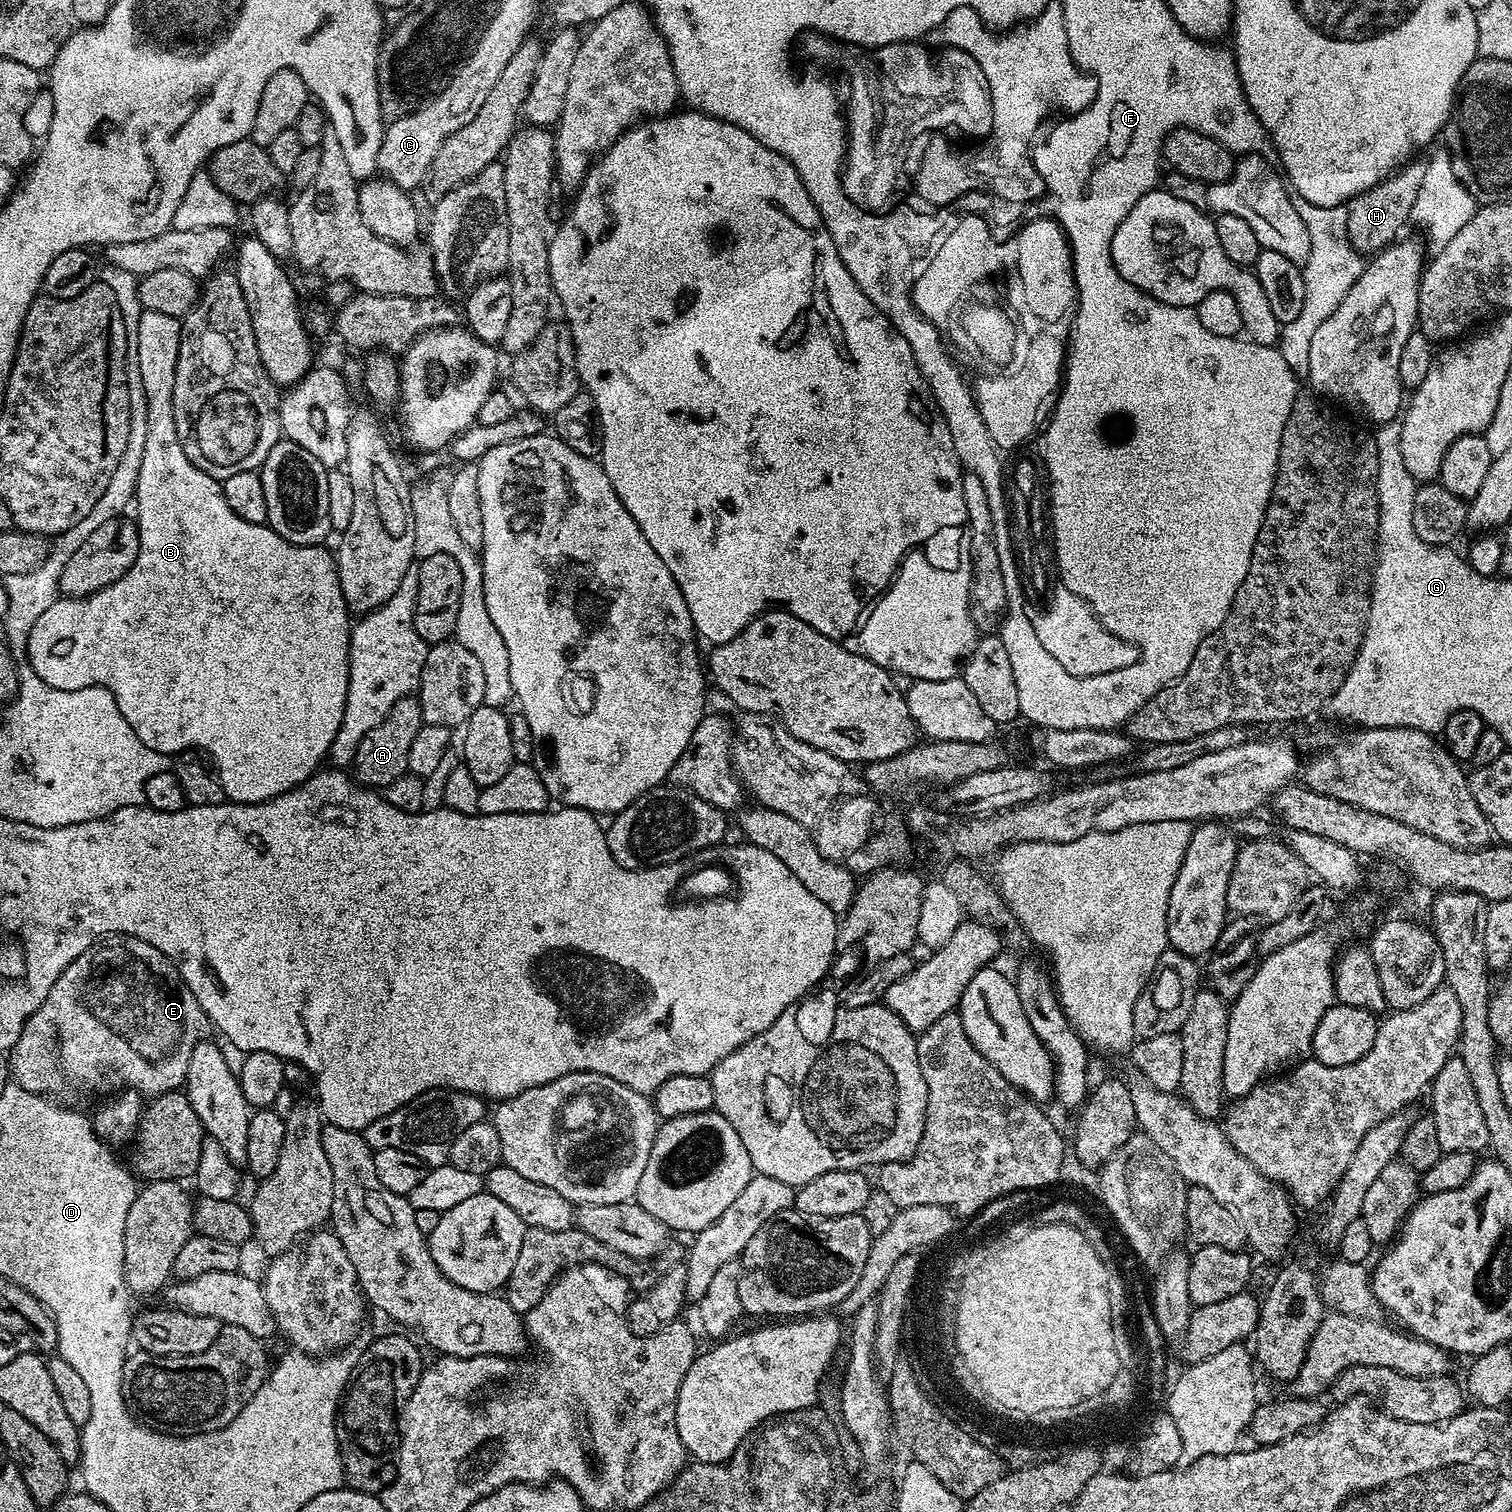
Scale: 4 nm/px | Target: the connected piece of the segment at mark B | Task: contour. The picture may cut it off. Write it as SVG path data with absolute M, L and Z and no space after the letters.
M172 402L149 404L149 420L146 422L146 428L148 430L146 433L146 446L143 447L142 468L138 473L134 499L134 510L136 508L134 519L136 527L140 530L140 549L136 555L136 560L130 566L130 570L126 570L126 574L122 574L122 578L118 578L118 582L114 582L94 594L72 599L56 599L39 616L38 622L34 622L34 626L30 630L26 662L34 670L34 674L38 674L38 678L42 678L42 682L46 682L46 686L54 686L58 690L82 690L83 688L105 688L110 690L110 694L114 694L114 702L118 702L118 710L122 710L122 718L126 718L126 722L130 722L130 730L134 730L134 734L138 734L138 738L142 738L142 742L146 742L146 746L150 746L154 750L165 754L179 754L189 750L199 750L201 753L209 752L213 760L211 760L211 763L220 777L221 786L224 787L225 797L231 803L257 804L258 802L266 802L278 794L290 791L291 788L297 788L302 782L306 782L310 777L316 775L318 769L325 763L331 743L334 742L334 736L338 734L339 727L342 726L343 710L346 709L347 683L350 682L350 646L353 625L350 621L348 622L350 613L340 589L340 579L336 573L336 557L329 549L327 552L327 547L315 544L291 544L286 542L286 538L282 538L275 530L269 528L267 524L255 524L238 518L238 514L234 514L234 510L230 510L230 506L226 503L221 481L214 479L202 470L198 470L198 466L194 466L194 462L190 462L190 458L186 458L186 450L182 450L182 442L178 442Z

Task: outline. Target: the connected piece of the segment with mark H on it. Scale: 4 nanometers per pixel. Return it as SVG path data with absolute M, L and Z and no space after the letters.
M1413 158L1407 164L1397 168L1391 176L1375 184L1370 190L1348 201L1346 234L1350 234L1350 242L1354 250L1371 258L1376 253L1384 251L1401 235L1399 232L1403 230L1404 223L1407 225L1411 221L1411 211L1414 209L1414 202L1417 201L1418 190L1421 189L1426 168L1423 159Z

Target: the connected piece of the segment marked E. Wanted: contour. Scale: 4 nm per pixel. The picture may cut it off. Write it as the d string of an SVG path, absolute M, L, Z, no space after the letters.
M113 934L105 936L103 940L97 940L95 944L82 950L82 954L78 954L78 958L74 958L74 962L70 962L70 966L66 966L62 974L58 974L58 982L54 982L54 986L50 986L50 994L46 994L46 1002L42 1002L42 1006L34 1010L18 1042L10 1049L10 1076L18 1086L22 1086L22 1090L30 1090L34 1094L49 1098L88 1096L91 1092L110 1094L115 1090L131 1090L140 1093L141 1097L155 1098L164 1092L177 1091L184 1084L190 1054L194 1046L205 1039L207 1032L204 1031L209 1031L209 1028L210 1021L202 1010L202 1006L198 1006L198 998L194 998L190 986L180 977L180 969L170 958L166 958L166 954L162 954L162 950L158 950L150 942L142 942L142 938Z

